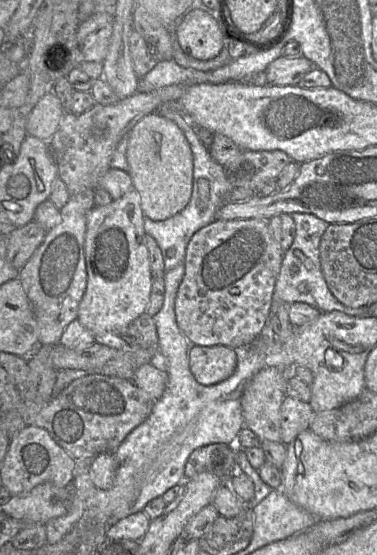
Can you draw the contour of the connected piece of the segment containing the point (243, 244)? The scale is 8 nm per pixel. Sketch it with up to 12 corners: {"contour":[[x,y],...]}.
{"contour":[[215,220],[186,249],[176,321],[240,349],[284,254],[268,220]]}

